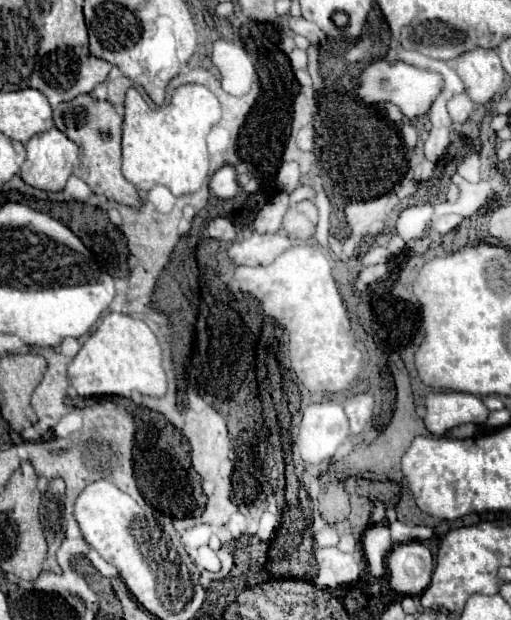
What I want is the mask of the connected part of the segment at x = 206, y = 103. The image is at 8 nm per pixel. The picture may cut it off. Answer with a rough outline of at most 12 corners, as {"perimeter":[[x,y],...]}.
{"perimeter":[[180,85],[170,103],[124,101],[122,173],[176,197],[208,179],[216,95]]}

